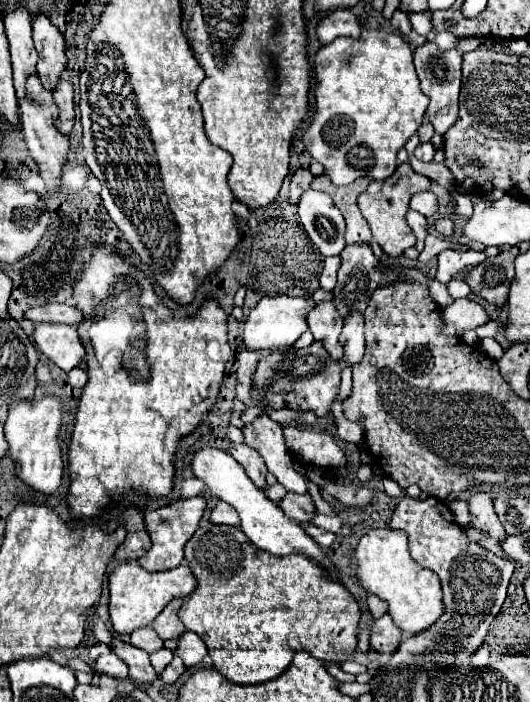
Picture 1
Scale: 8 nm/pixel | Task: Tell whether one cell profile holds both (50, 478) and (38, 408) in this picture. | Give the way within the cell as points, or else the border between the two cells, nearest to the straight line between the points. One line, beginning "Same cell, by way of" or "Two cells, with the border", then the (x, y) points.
Same cell, by way of (43, 481)

